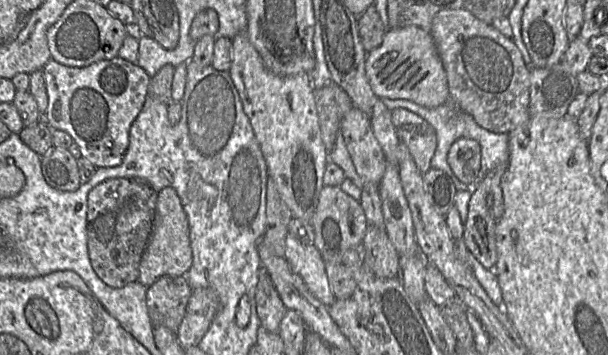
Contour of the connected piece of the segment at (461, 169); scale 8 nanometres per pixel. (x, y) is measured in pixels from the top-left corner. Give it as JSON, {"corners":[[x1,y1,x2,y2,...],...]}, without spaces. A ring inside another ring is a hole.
{"corners":[[459,138,450,147,448,164,465,184,475,183,481,176,481,146,470,138]]}

